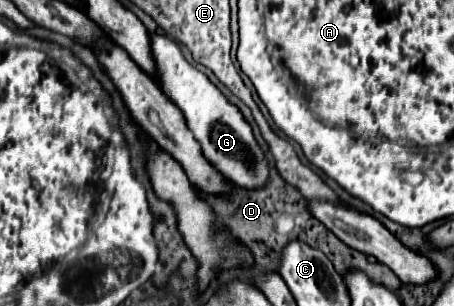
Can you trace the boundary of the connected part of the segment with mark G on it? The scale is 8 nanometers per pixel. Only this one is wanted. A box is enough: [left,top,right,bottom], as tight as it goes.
[152,35,270,189]

